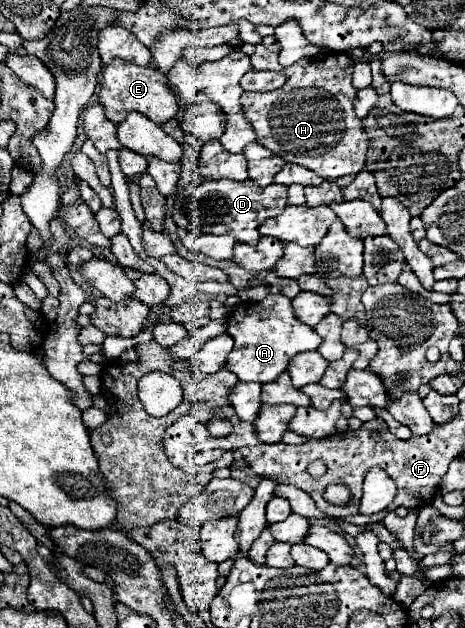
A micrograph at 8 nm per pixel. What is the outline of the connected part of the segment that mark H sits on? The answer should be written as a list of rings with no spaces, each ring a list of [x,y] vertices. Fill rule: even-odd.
[[[280,42],[272,44],[270,48],[258,44],[256,52],[250,56],[252,66],[256,70],[278,70],[286,74],[286,84],[272,92],[244,92],[240,96],[244,118],[254,128],[258,142],[266,146],[270,152],[282,156],[290,164],[300,164],[304,168],[314,170],[318,176],[336,182],[340,188],[348,186],[354,180],[354,174],[358,174],[364,168],[368,150],[368,136],[362,128],[362,120],[354,114],[354,98],[358,94],[358,90],[352,84],[354,60],[344,52],[328,52],[314,58],[306,56],[296,64],[284,68],[278,64],[278,52],[280,52]]]

